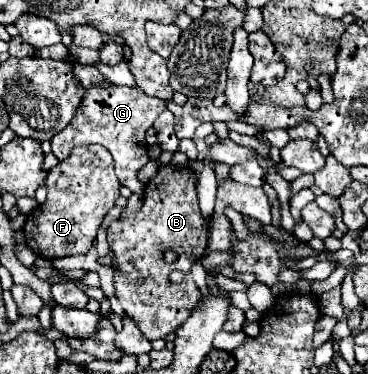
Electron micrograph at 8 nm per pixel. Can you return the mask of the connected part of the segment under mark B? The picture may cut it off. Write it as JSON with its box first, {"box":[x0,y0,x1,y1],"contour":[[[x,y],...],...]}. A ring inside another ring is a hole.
{"box":[106,160,210,340],"contour":[[[160,160],[156,164],[158,172],[146,184],[140,212],[132,218],[114,220],[106,230],[108,244],[118,258],[118,270],[114,274],[116,296],[124,312],[148,340],[166,338],[170,332],[176,332],[200,301],[201,292],[190,276],[190,268],[198,260],[196,252],[202,252],[202,246],[206,246],[210,230],[210,218],[202,216],[198,208],[198,178],[194,170],[160,164]],[[168,248],[178,252],[176,270],[184,272],[178,284],[168,284],[168,264],[162,260]]]}

